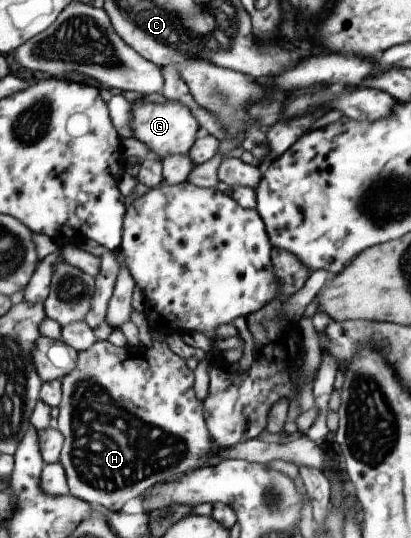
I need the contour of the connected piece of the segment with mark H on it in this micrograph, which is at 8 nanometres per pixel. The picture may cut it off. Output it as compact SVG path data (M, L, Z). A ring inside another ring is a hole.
M161 337L158 339L152 338L151 346L149 346L149 348L145 348L145 346L141 344L116 348L113 346L113 344L109 344L109 342L106 340L97 340L88 350L79 352L75 367L60 381L62 396L59 405L57 406L59 416L57 416L56 421L54 421L55 429L63 438L58 462L64 469L68 495L82 499L86 504L89 504L89 507L91 508L103 508L105 511L113 513L118 512L122 508L123 504L125 504L125 502L128 500L137 500L138 496L143 495L155 484L171 481L172 478L179 477L184 473L196 469L197 466L207 465L207 462L213 465L222 459L242 459L249 463L266 464L272 460L283 460L296 466L302 465L303 467L312 467L323 472L325 472L325 470L329 472L331 467L335 467L330 461L326 461L327 456L325 456L326 448L324 442L318 443L309 441L304 434L300 435L297 440L293 440L293 442L279 444L267 444L265 442L261 442L261 440L256 437L255 439L248 439L243 443L238 443L233 447L219 451L214 442L210 442L208 433L206 432L205 422L203 421L202 402L195 398L195 394L192 390L193 378L193 372L187 368L185 360L177 357L173 352L171 352L171 350L167 347L165 338L162 339Z

